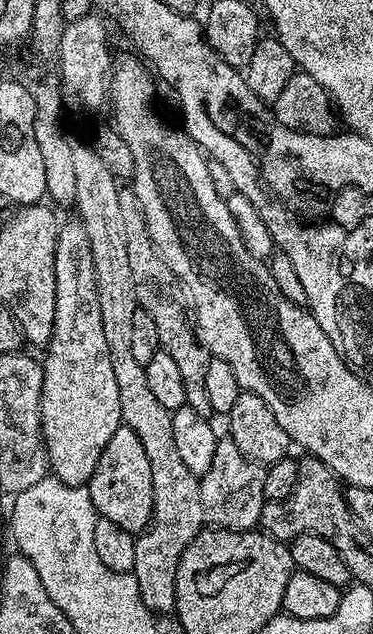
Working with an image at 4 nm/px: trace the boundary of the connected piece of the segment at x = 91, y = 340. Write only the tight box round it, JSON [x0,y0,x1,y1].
[40,217,122,487]

